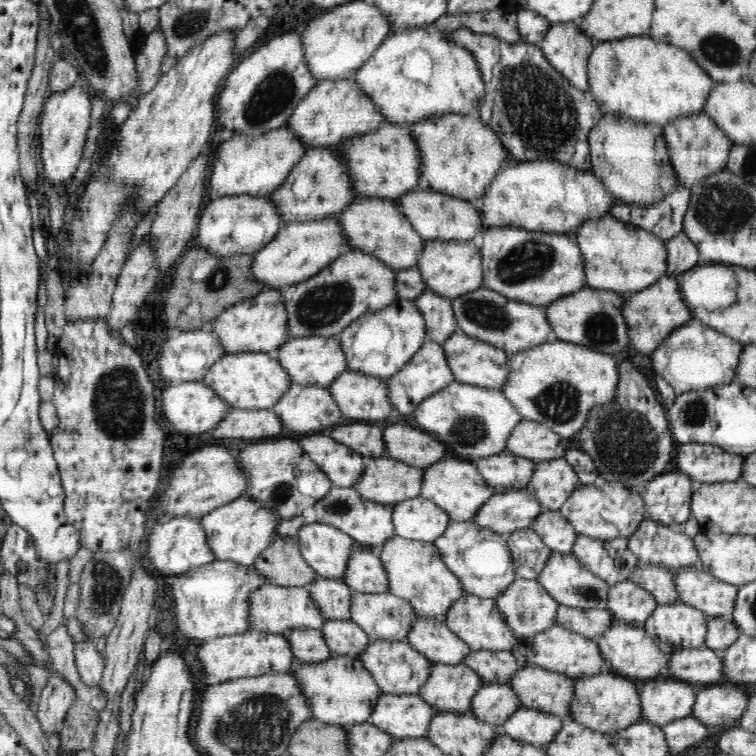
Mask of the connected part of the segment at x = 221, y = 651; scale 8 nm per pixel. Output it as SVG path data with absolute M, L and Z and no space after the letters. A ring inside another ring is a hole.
M250 629L244 634L228 635L202 644L198 650L202 664L202 682L208 685L226 683L232 679L288 673L295 658L284 634L264 633Z

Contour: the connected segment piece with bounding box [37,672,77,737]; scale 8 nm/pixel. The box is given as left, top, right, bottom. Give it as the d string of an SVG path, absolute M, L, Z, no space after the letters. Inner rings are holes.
M57 672L52 674L42 690L37 719L42 732L47 737L54 733L56 724L65 720L67 711L76 700L76 690Z

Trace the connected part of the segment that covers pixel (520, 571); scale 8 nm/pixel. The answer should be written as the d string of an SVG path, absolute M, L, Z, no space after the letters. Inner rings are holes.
M530 527L512 532L505 536L505 541L511 552L516 578L536 580L553 551Z

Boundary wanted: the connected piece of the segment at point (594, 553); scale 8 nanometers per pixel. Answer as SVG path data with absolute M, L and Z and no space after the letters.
M578 535L571 552L610 587L617 582L626 581L638 564L636 556L630 552L626 537L604 541Z

